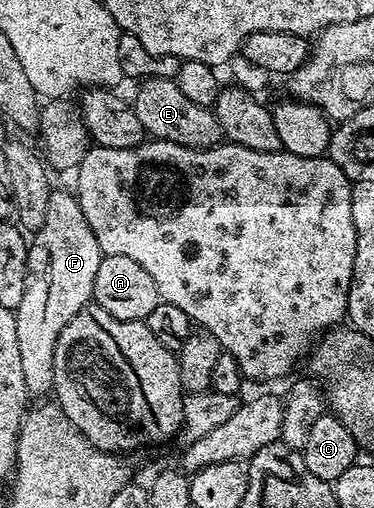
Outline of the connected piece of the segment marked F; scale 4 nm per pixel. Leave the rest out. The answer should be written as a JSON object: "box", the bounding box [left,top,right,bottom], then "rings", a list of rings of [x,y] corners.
{"box":[16,191,101,398],"rings":[[[49,191],[46,222],[31,237],[28,246],[26,291],[16,307],[18,351],[22,358],[22,378],[26,378],[28,395],[44,398],[52,392],[54,382],[54,346],[66,322],[92,300],[94,278],[98,274],[101,250],[80,201],[71,191]]]}

